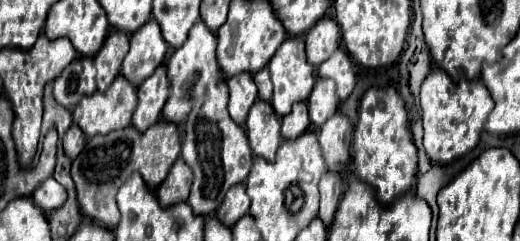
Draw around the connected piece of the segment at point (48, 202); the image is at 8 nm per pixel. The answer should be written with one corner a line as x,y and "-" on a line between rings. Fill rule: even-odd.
46,179
32,195
36,207
40,207
46,215
50,215
52,211
56,211
58,207
62,207
62,203
66,201
66,189
56,181
56,179

